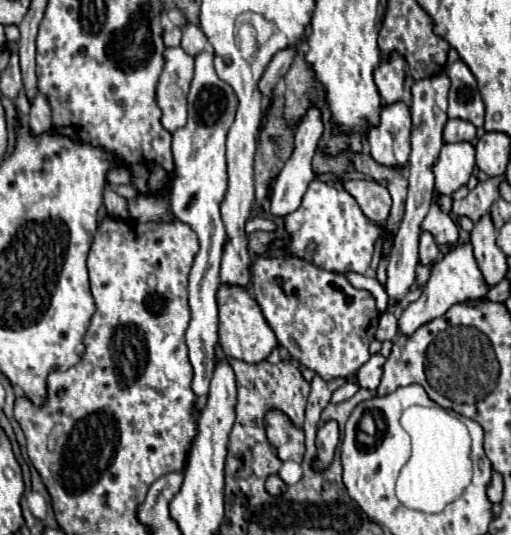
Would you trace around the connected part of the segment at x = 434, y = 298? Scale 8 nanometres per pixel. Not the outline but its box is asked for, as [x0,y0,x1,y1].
[398,243,488,335]

